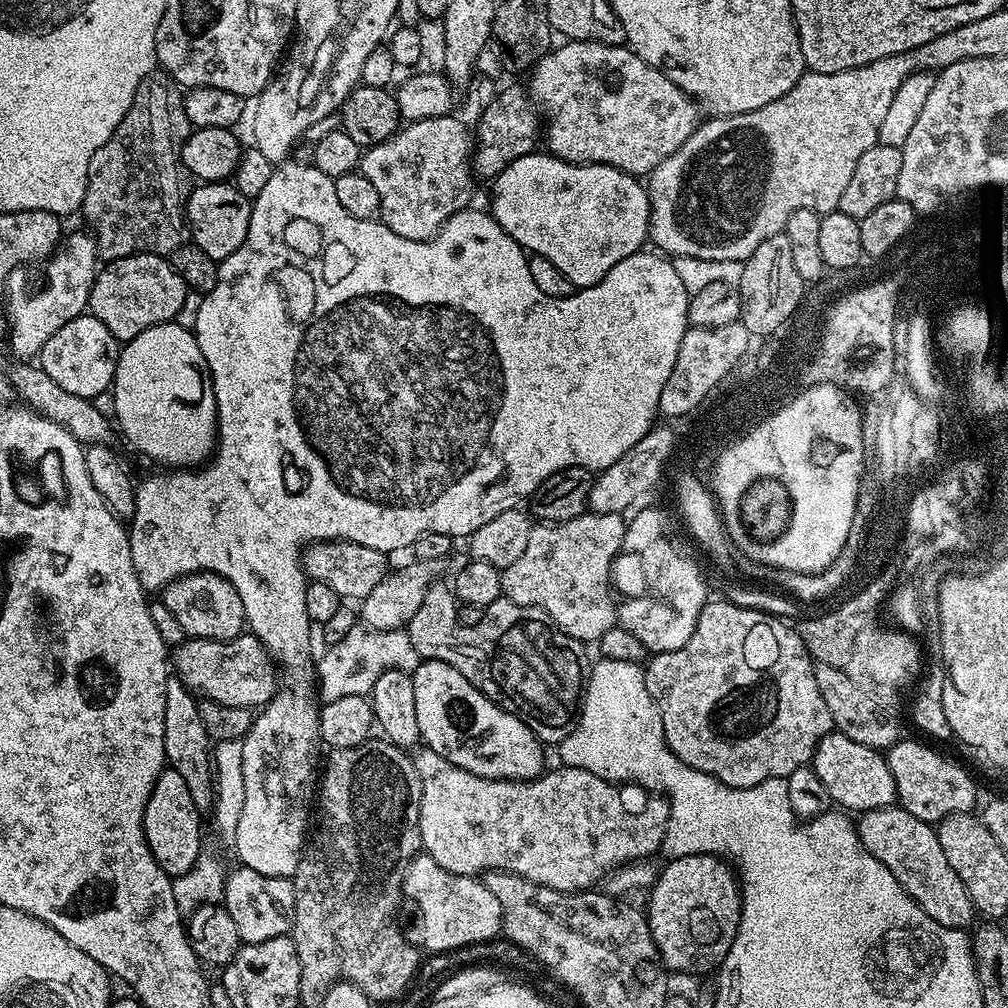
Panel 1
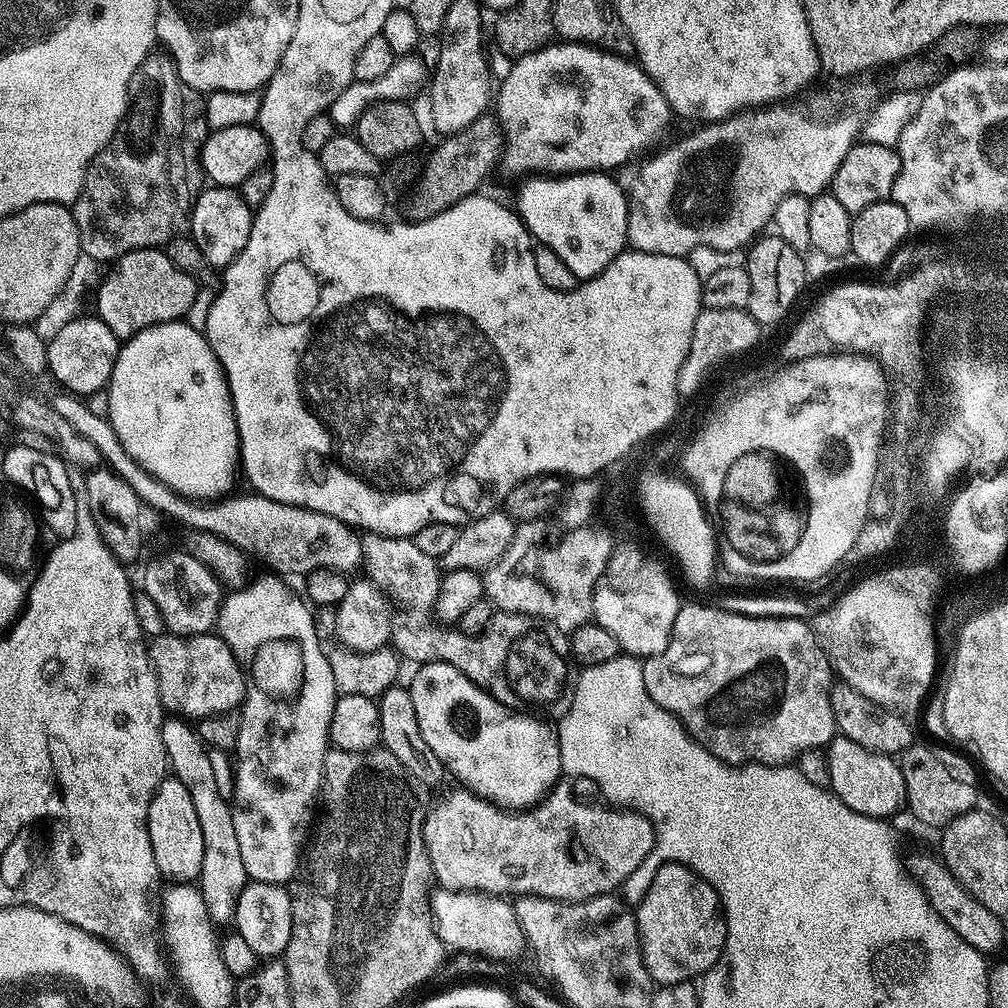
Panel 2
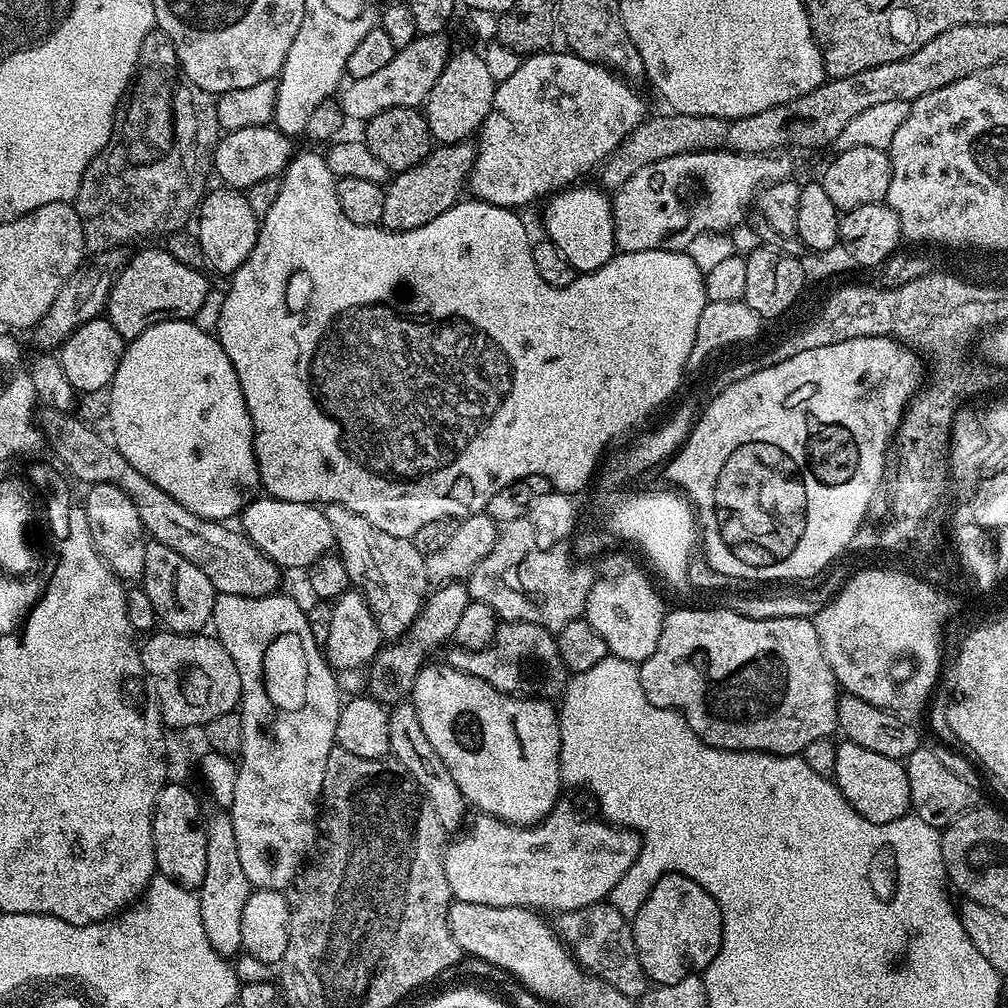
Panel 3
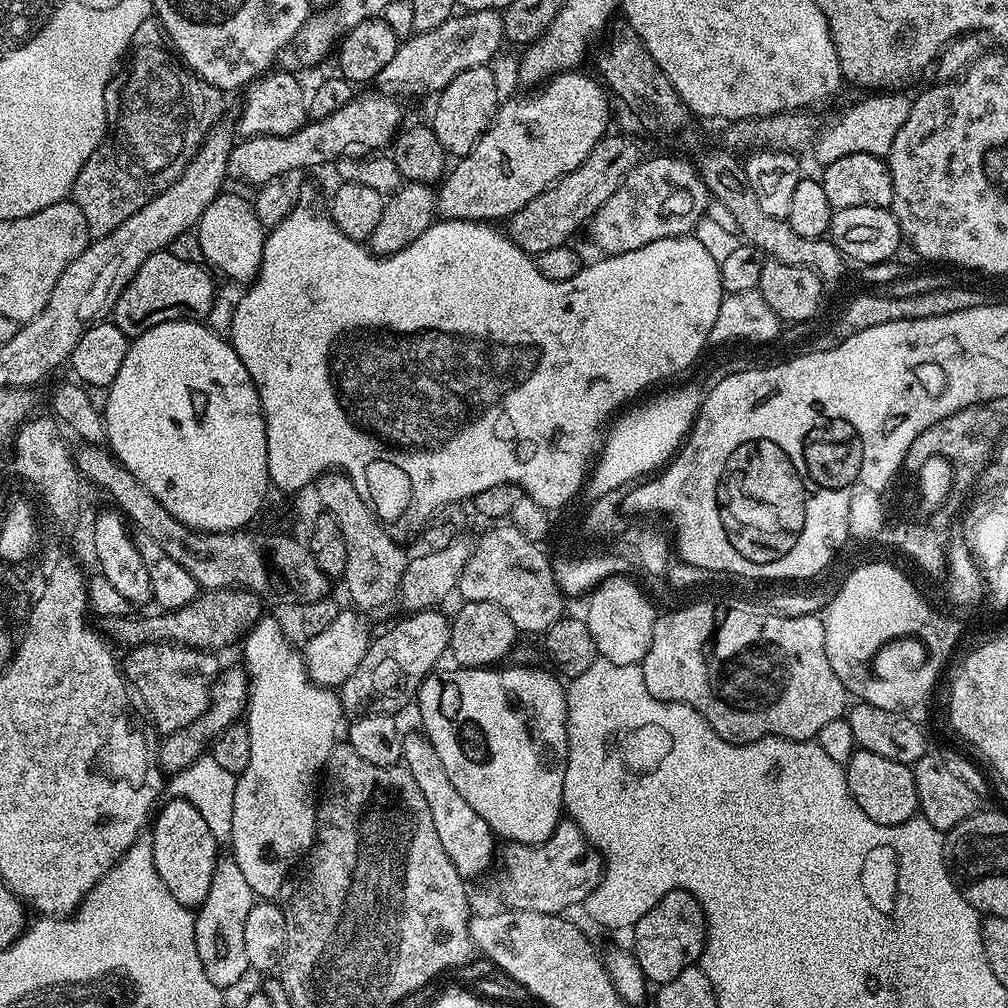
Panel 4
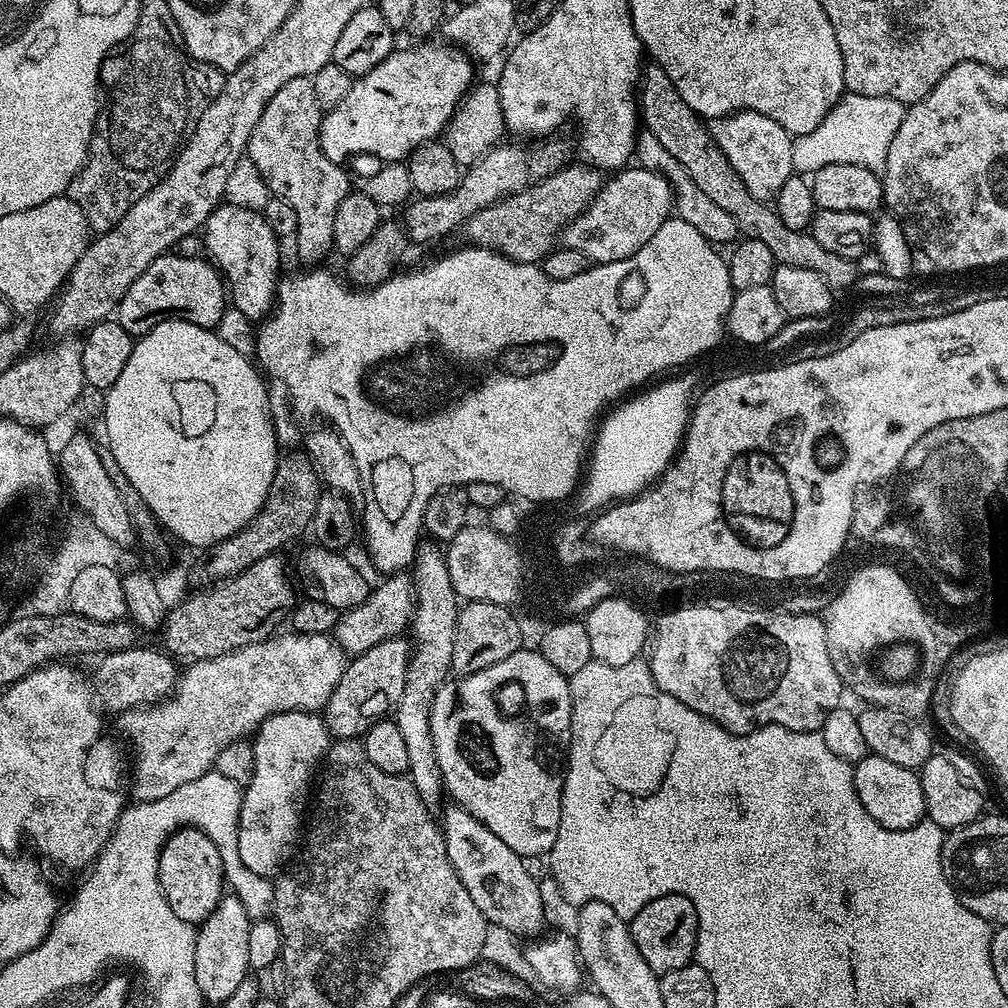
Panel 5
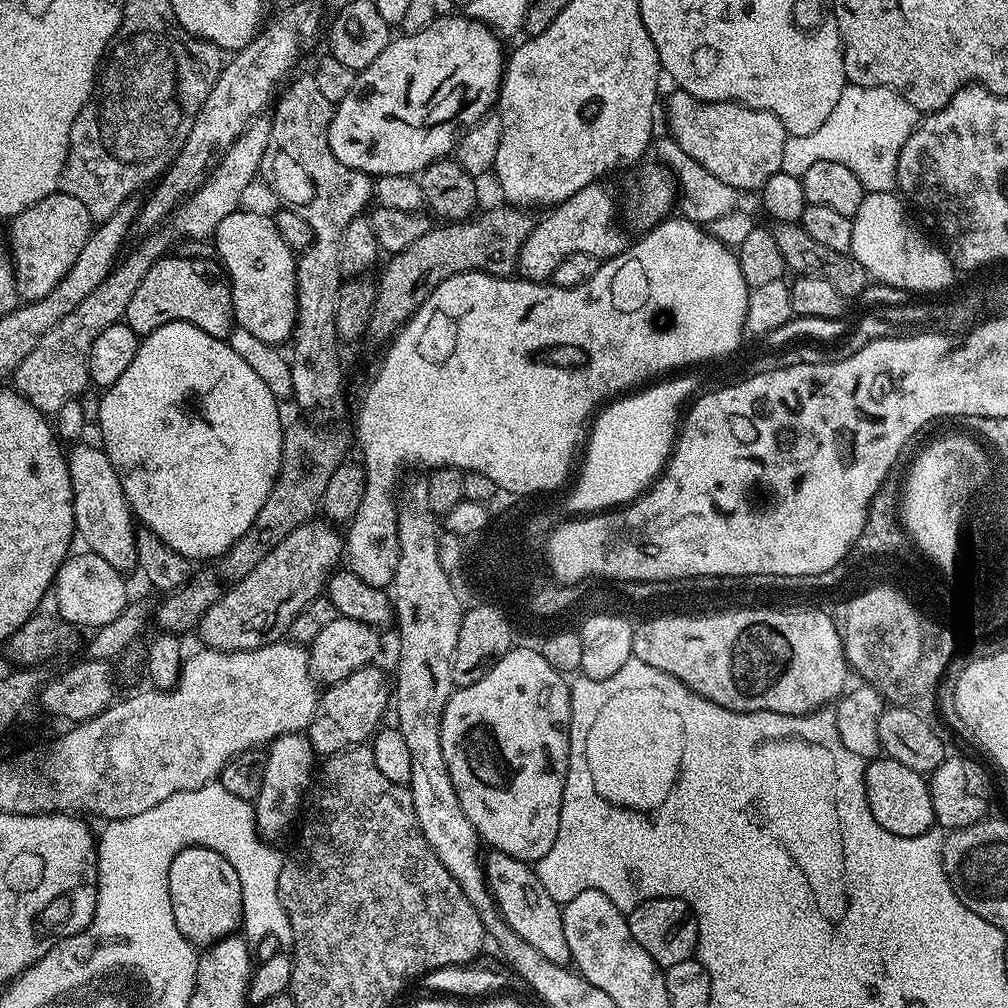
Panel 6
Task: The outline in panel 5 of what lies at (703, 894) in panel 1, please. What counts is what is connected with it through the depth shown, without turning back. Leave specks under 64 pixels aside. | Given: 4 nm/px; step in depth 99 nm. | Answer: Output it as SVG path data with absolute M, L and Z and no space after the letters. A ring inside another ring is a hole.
M666 894L662 898L654 898L646 902L642 910L638 910L636 917L630 921L630 927L638 951L642 958L646 958L646 966L650 966L650 970L663 974L693 963L696 954L698 914L690 898L682 894Z

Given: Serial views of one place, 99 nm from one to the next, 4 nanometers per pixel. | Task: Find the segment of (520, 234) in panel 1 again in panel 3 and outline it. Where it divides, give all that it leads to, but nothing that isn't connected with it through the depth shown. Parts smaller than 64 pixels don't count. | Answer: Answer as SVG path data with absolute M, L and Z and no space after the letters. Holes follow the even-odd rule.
M569 186L555 193L543 207L545 206L544 228L548 231L545 232L547 239L552 240L558 250L562 250L562 258L566 258L566 262L570 262L577 273L583 274L601 268L607 260L617 255L618 249L609 193L596 186L580 187Z

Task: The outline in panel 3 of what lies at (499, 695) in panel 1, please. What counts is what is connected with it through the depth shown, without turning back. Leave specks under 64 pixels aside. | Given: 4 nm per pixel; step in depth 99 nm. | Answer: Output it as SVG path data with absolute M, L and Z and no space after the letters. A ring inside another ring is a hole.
M329 504L324 508L326 518L330 522L330 530L334 530L335 551L346 566L346 574L350 574L350 585L355 591L364 595L374 618L378 622L378 630L385 641L395 642L411 629L414 618L424 607L430 592L430 581L426 570L425 556L420 553L409 538L398 538L394 534L386 534L374 526L374 522L366 522L362 514L354 514L341 504ZM510 620L501 623L496 629L495 641L489 648L471 652L452 646L447 652L446 663L449 668L457 668L474 678L482 678L482 682L510 696L560 698L570 679L568 667L562 662L562 654L558 654L555 635L530 622Z

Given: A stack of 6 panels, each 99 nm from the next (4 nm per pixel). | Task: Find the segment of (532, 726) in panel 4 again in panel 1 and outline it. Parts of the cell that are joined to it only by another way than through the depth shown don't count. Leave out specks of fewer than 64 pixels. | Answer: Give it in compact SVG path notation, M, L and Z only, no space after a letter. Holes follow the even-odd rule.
M425 660L412 673L412 681L421 741L430 750L442 754L446 762L454 762L454 766L487 780L535 780L545 771L546 748L532 733L530 726L526 726L526 722L522 722L517 716L498 707L490 698L482 695L469 680L458 674L458 670L454 670L454 666L437 660Z

